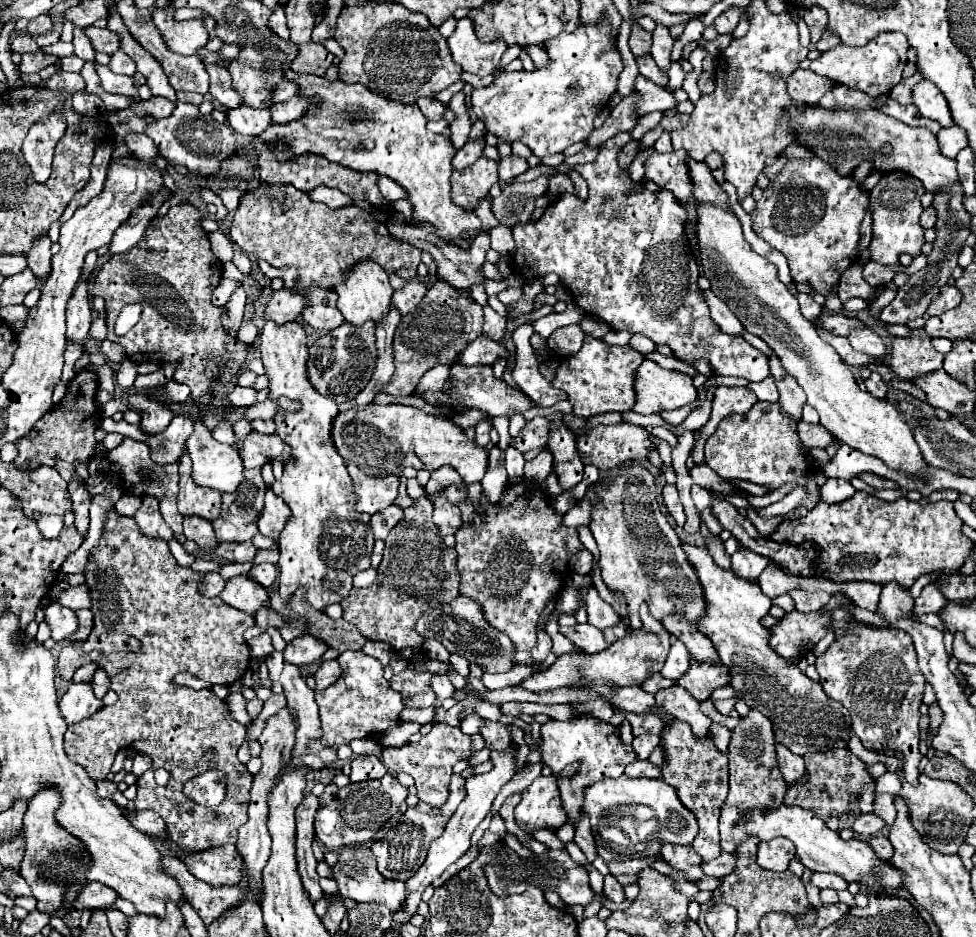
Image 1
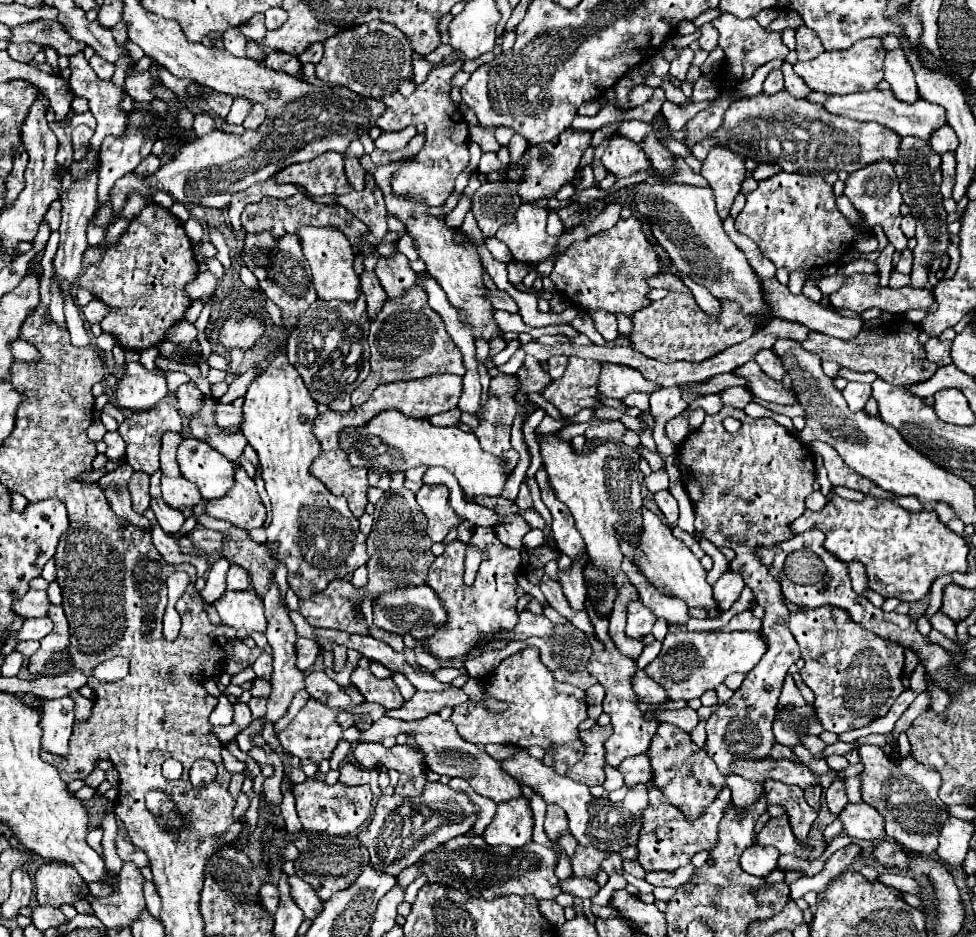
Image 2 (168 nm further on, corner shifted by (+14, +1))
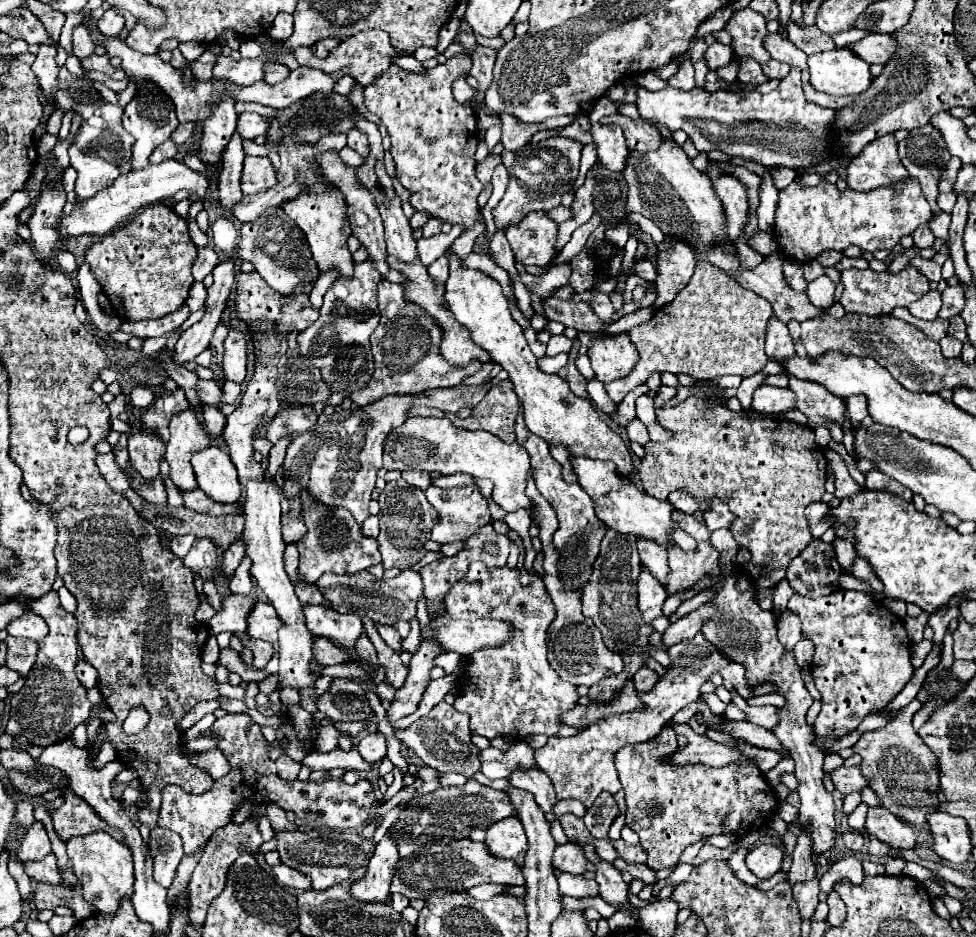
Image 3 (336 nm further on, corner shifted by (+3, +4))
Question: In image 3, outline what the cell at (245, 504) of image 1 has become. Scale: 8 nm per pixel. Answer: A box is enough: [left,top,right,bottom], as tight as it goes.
[183,538,219,580]

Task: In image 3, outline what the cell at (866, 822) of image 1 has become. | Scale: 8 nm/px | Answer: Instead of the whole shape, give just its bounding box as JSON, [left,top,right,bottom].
[865,808,917,848]

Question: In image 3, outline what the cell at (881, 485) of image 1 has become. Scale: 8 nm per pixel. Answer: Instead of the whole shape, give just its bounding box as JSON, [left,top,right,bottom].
[865,470,913,500]

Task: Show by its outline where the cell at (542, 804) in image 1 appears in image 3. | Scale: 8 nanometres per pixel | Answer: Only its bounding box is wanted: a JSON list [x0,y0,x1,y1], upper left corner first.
[485,816,529,866]

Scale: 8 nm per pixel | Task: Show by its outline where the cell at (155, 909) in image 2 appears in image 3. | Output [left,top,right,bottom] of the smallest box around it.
[149,828,183,888]

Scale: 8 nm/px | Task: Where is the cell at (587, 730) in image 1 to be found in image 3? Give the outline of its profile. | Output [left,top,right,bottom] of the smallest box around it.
[447,562,579,740]

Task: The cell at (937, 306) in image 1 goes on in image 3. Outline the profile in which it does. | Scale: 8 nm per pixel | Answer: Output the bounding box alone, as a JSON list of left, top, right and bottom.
[841,268,929,316]

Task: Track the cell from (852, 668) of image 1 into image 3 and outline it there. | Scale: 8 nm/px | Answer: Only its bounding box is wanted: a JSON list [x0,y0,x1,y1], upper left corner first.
[787,590,913,736]

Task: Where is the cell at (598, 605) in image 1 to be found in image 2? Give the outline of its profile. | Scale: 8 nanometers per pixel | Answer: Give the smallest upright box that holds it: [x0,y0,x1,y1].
[556,553,588,611]

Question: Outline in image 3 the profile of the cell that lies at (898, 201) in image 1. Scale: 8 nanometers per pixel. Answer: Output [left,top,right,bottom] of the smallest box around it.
[847,136,909,192]

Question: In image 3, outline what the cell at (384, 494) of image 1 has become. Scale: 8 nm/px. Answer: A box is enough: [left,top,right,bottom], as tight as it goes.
[283,394,417,544]

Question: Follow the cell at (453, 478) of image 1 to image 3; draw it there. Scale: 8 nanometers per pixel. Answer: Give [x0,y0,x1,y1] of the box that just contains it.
[403,470,431,490]

